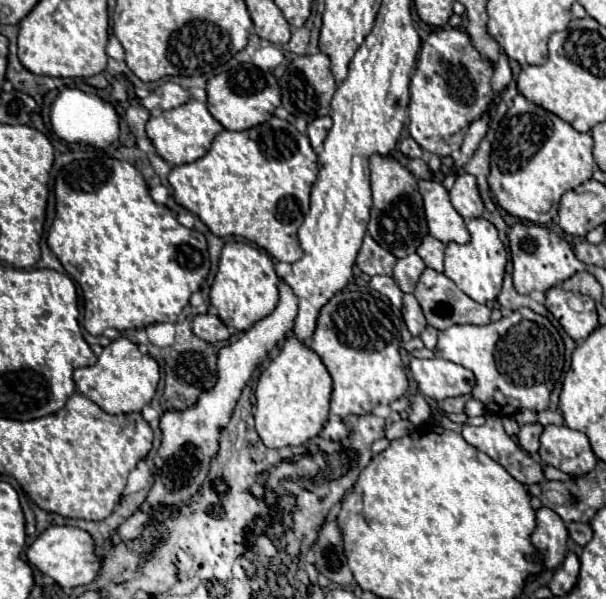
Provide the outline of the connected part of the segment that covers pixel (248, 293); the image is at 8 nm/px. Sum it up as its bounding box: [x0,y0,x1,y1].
[210,242,278,332]

